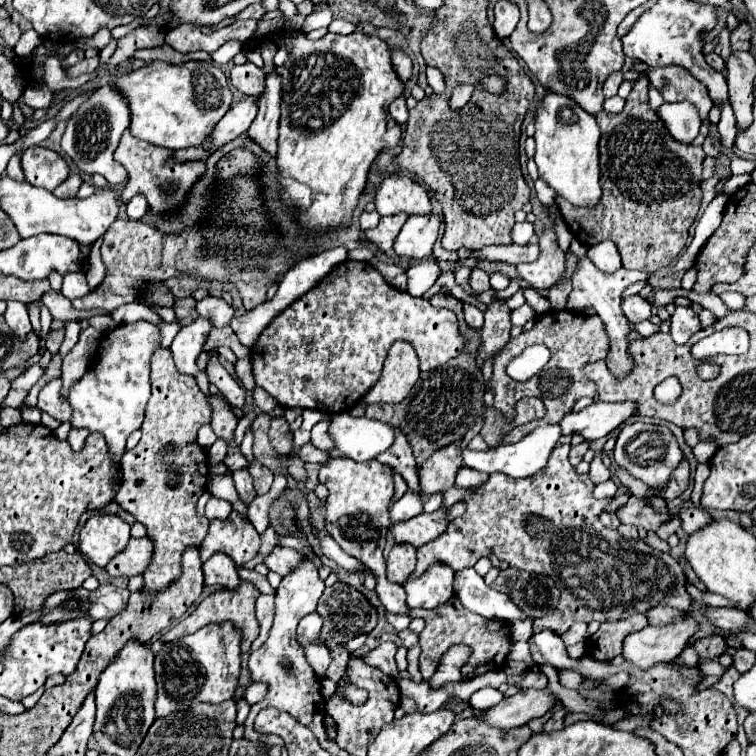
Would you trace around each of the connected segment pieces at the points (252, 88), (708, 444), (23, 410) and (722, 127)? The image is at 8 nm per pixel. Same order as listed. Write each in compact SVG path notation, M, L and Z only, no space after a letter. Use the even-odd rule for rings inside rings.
M246 62L242 66L234 66L230 73L232 85L248 96L260 96L264 92L265 77L264 70L250 62Z
M706 438L706 440L702 440L702 442L698 442L698 444L694 446L694 456L696 456L698 462L708 462L716 448L718 448L716 440L714 440L714 438Z
M20 406L20 414L22 414L24 422L28 422L28 424L40 424L42 412L36 406Z
M720 104L720 108L722 108L722 118L720 118L716 128L718 128L720 136L724 138L724 146L732 148L734 146L734 138L736 138L736 118L734 118L732 106Z

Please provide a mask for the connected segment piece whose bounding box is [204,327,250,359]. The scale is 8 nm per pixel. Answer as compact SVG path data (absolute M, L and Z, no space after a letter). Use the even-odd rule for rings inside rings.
M214 327L204 345L204 351L207 353L214 348L229 347L238 359L250 355L250 349L242 345L231 327L216 328Z

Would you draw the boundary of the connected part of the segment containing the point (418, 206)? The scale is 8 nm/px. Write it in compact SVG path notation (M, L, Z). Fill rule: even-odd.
M392 174L376 190L376 212L380 216L394 216L400 212L424 216L430 214L432 208L430 198L420 184L404 174Z

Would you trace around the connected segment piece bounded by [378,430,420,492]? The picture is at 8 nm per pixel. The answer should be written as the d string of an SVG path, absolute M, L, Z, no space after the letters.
M396 430L396 438L394 438L394 444L378 456L380 462L384 464L390 464L408 484L410 490L418 492L418 470L416 470L416 462L414 462L414 454L410 450L410 444L408 440L404 438L402 430Z

